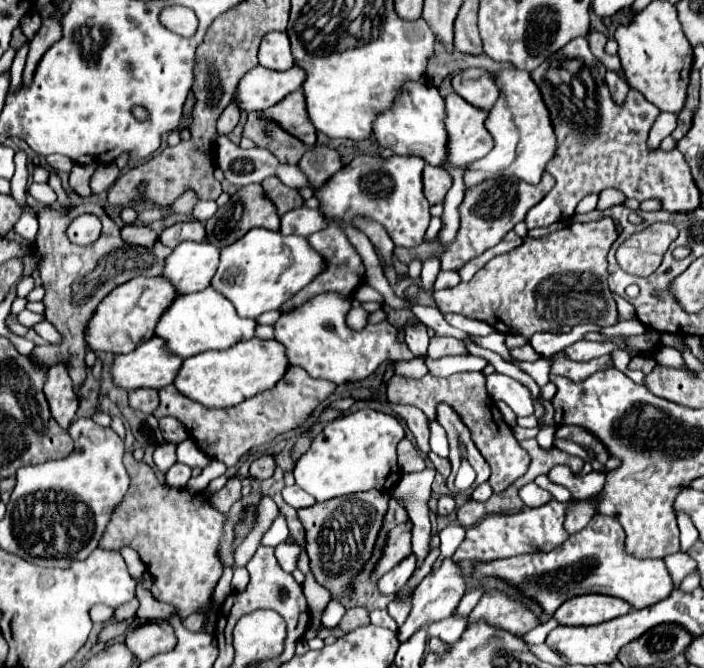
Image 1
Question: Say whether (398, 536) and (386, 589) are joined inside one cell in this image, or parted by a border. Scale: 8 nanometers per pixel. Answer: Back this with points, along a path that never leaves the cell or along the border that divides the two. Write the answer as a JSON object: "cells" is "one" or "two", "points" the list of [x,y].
{"cells":"two","points":[[378,586],[381,577],[412,552]]}

